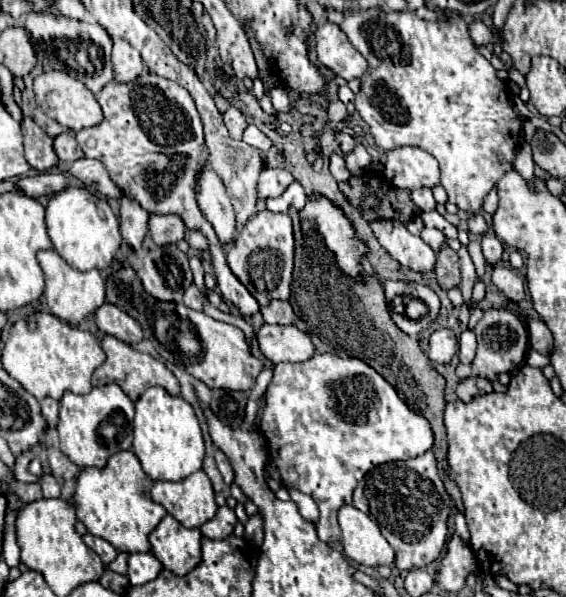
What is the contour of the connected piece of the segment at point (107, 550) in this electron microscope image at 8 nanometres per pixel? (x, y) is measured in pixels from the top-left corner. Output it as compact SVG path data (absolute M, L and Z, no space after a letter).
M84 534L82 538L84 538L86 546L90 546L90 548L102 558L102 562L104 562L106 566L118 556L118 550L116 550L110 542L106 542L104 538L98 538L98 536L94 536L94 534Z

